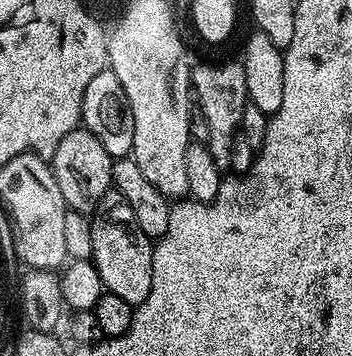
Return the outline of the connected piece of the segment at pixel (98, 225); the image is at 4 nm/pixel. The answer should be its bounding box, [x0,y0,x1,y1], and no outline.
[90,190,154,306]

